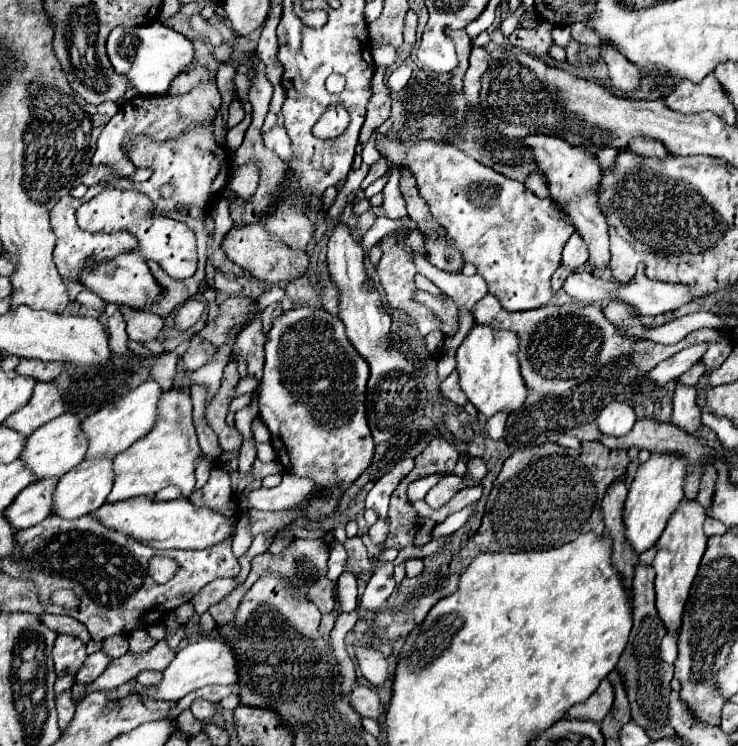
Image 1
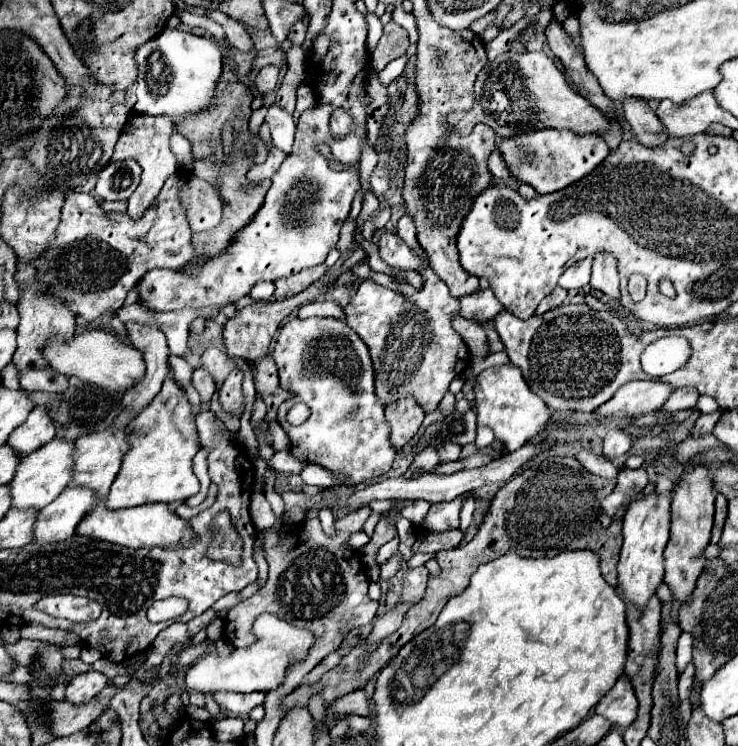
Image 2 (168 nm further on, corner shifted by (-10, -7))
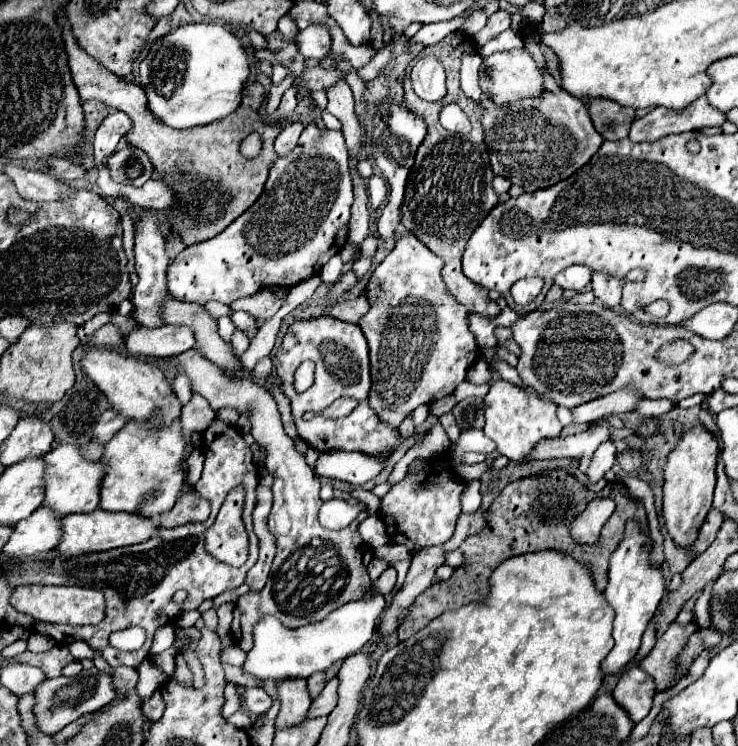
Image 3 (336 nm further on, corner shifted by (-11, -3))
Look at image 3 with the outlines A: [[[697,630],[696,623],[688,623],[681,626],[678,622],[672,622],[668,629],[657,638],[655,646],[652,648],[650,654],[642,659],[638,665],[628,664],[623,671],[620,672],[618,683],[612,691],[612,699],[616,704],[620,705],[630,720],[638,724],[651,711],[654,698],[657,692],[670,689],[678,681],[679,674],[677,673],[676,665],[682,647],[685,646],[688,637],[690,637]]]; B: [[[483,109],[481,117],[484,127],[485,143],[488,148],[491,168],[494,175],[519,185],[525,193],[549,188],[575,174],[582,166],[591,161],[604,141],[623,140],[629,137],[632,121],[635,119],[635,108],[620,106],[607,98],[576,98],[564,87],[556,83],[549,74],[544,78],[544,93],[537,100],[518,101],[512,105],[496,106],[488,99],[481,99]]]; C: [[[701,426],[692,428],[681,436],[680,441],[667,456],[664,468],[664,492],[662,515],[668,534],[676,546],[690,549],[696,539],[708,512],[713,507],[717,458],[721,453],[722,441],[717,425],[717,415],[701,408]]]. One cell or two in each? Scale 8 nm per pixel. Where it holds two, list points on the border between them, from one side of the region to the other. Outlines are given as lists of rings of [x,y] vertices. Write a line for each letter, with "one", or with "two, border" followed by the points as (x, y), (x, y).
A: two, border (636, 665), (653, 679), (657, 691)
B: two, border (581, 98), (593, 127), (605, 140)
C: two, border (700, 426), (703, 426), (721, 446)

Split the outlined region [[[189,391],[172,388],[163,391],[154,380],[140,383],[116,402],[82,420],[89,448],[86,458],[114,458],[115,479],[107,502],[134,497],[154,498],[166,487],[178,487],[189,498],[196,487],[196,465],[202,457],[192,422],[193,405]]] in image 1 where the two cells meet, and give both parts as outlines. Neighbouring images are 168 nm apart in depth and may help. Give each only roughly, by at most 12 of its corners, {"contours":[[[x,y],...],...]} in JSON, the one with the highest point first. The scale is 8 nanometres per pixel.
{"contours":[[[147,380],[82,420],[86,458],[114,458],[155,426]],[[189,391],[163,393],[152,431],[114,457],[107,502],[189,498],[202,457]]]}

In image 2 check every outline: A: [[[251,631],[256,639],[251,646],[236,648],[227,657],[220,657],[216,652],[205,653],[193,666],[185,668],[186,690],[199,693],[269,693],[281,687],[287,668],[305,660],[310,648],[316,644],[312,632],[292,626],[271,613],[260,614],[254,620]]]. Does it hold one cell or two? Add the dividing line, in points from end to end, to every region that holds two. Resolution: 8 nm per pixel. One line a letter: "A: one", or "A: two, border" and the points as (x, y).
A: one

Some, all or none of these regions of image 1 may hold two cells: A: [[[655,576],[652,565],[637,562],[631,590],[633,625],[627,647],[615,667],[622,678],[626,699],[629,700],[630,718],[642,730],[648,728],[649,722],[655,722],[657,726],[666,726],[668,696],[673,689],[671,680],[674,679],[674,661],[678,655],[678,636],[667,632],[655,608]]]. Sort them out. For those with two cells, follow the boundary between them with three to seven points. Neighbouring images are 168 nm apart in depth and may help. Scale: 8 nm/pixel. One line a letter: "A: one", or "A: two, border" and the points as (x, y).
A: two, border (667, 632), (662, 637), (657, 652), (661, 660), (673, 664)

